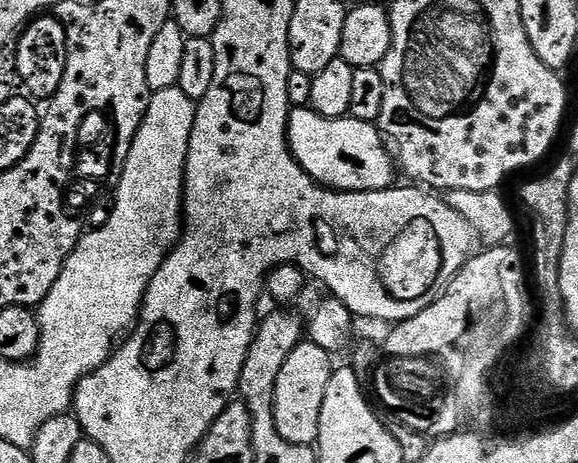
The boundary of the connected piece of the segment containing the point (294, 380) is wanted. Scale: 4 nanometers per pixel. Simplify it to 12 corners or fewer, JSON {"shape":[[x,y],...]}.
{"shape":[[302,342],[275,382],[273,413],[292,444],[316,445],[330,353]]}

